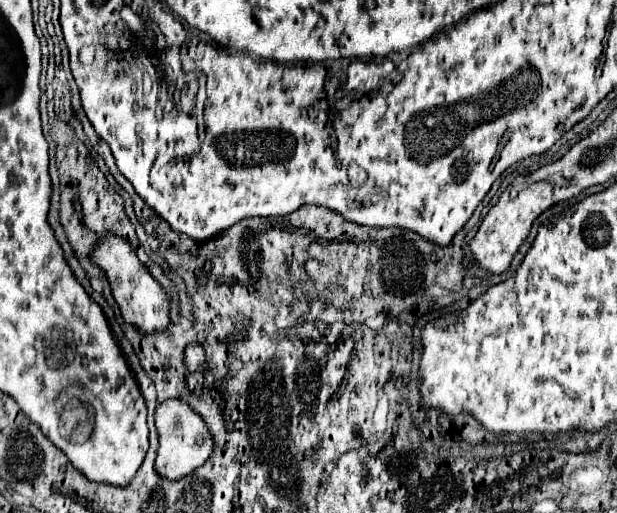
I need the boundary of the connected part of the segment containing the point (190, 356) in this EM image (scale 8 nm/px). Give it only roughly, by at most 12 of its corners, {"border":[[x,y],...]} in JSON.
{"border":[[200,345],[184,349],[184,365],[196,371],[204,363],[204,349]]}

